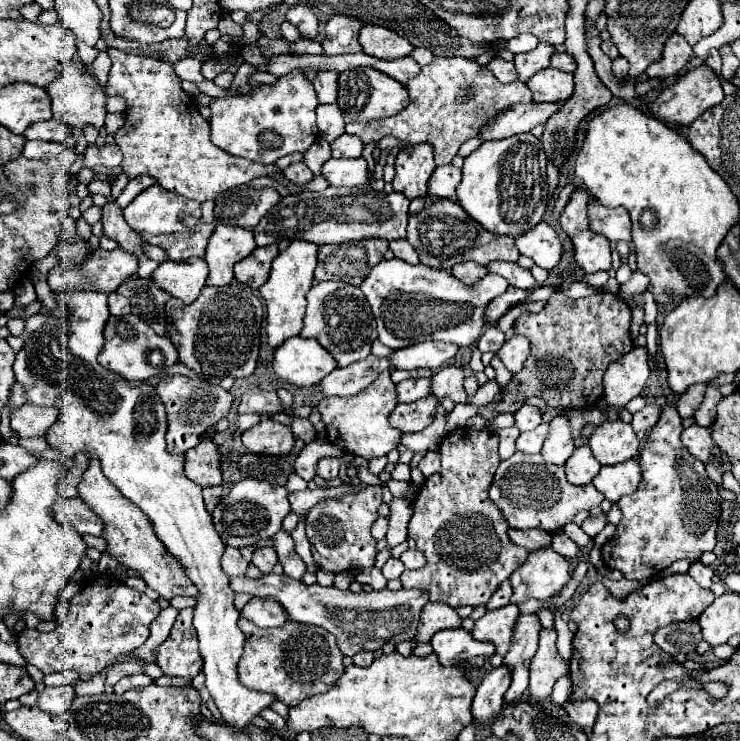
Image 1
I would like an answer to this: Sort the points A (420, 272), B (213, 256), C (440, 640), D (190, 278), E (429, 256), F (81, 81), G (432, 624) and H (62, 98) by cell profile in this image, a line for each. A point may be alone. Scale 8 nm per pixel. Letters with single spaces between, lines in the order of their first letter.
A
B
C
D
E
F H
G

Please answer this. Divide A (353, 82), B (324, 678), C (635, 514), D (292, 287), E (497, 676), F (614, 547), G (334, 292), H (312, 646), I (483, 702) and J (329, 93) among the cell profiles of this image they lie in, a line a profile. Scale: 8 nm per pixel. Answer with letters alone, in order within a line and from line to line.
A
B H
C F
D
E I
G
J

